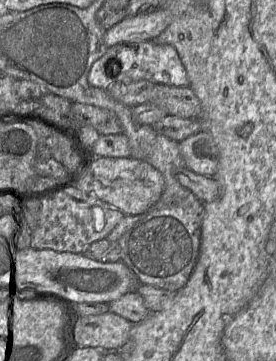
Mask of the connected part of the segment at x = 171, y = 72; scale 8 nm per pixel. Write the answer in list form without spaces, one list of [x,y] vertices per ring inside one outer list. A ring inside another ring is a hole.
[[[152,40],[141,42],[141,43],[118,44],[118,45],[108,48],[108,54],[113,55],[113,60],[114,60],[114,66],[111,66],[111,72],[117,72],[120,77],[120,82],[115,82],[115,83],[128,84],[128,83],[135,82],[135,81],[146,80],[146,81],[152,82],[154,84],[167,85],[167,86],[173,86],[173,87],[188,87],[189,86],[189,79],[188,79],[186,70],[181,62],[181,59],[176,51],[176,49],[172,45],[157,44]]]

